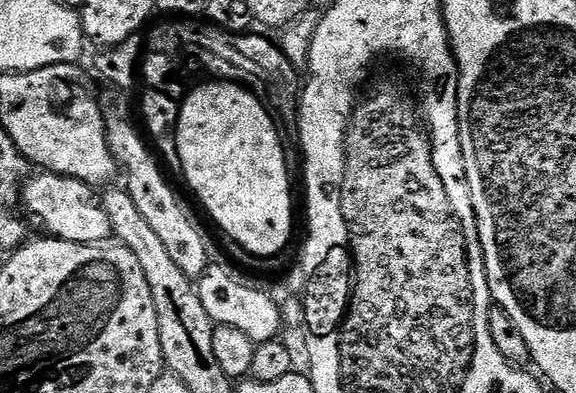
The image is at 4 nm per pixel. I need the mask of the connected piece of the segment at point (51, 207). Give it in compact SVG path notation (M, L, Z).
M36 174L22 188L22 207L48 230L49 236L75 243L106 243L113 238L110 217L106 217L103 202L89 184L65 175Z

